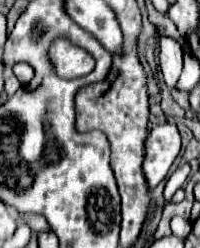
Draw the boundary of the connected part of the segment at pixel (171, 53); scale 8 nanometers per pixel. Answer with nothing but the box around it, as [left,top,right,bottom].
[159,37,183,89]

